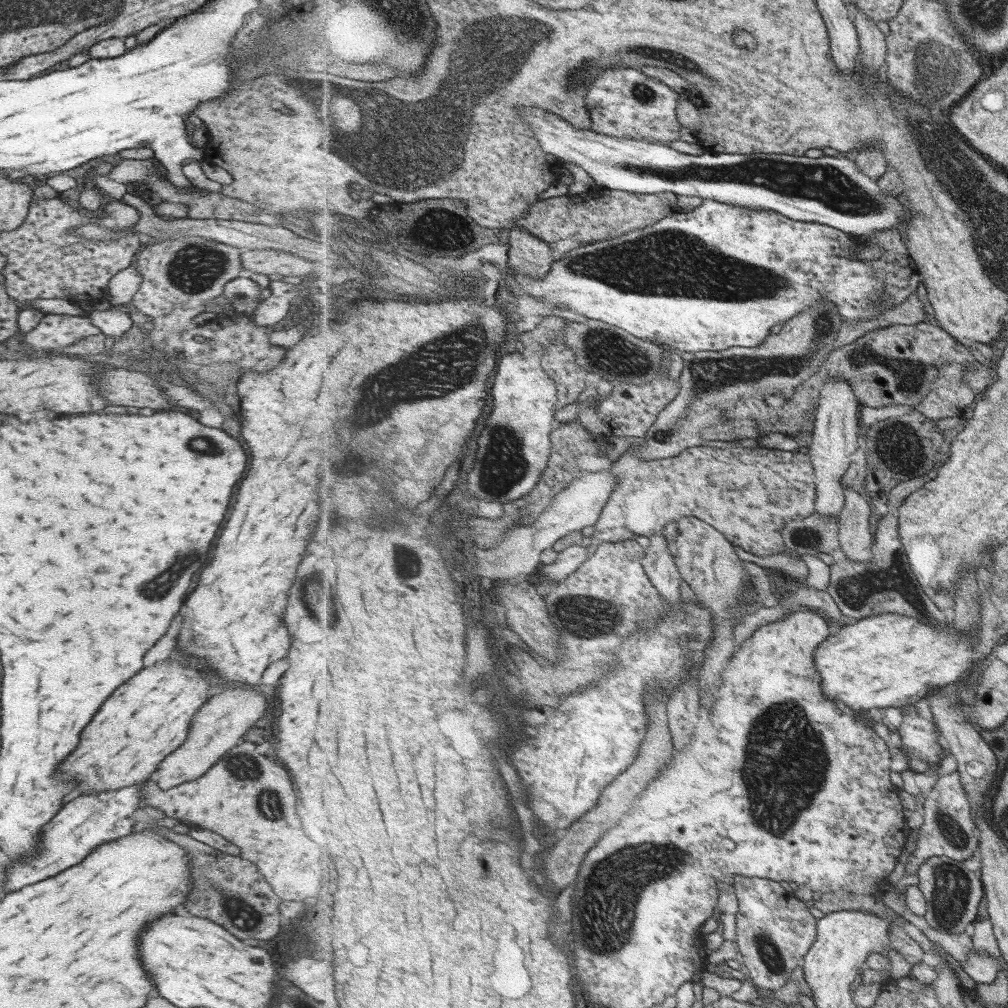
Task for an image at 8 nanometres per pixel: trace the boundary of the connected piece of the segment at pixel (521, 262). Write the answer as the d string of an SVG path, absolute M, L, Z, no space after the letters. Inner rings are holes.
M516 225L507 230L506 237L511 246L508 267L512 276L527 274L539 279L551 272L558 255L550 243Z

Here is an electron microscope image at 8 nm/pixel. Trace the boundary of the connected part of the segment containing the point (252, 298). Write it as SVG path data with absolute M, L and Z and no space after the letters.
M233 278L223 286L223 296L232 304L232 310L242 315L250 314L260 303L257 302L261 287L247 278Z

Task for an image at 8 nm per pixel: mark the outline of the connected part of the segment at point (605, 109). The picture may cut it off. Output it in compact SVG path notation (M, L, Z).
M629 67L603 69L594 80L586 104L592 113L592 130L607 136L667 144L681 138L681 123L675 109L677 91L668 84Z

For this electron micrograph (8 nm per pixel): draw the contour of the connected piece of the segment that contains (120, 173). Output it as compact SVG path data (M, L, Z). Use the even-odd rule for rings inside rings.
M154 157L144 160L121 159L103 177L113 182L127 183L144 181L149 175L166 178L164 166Z

